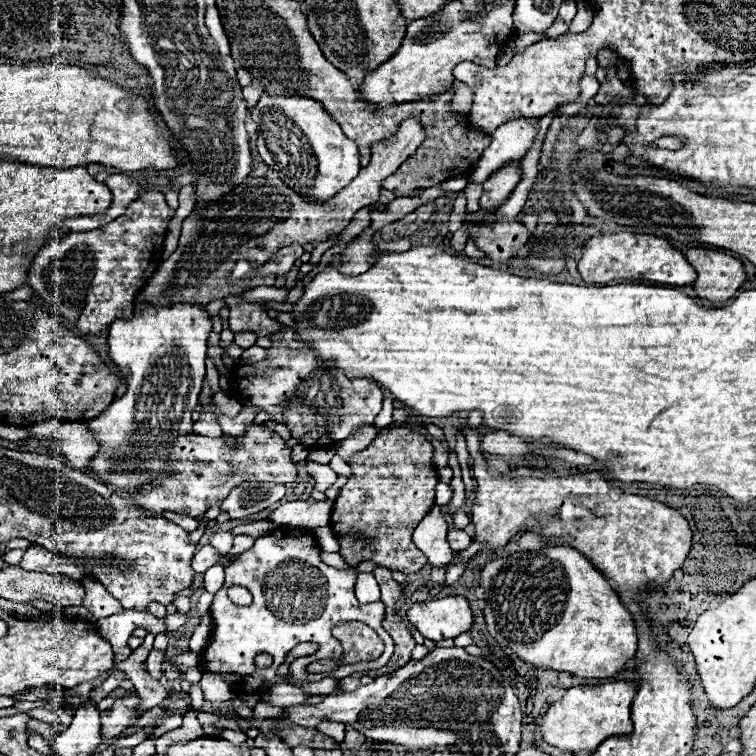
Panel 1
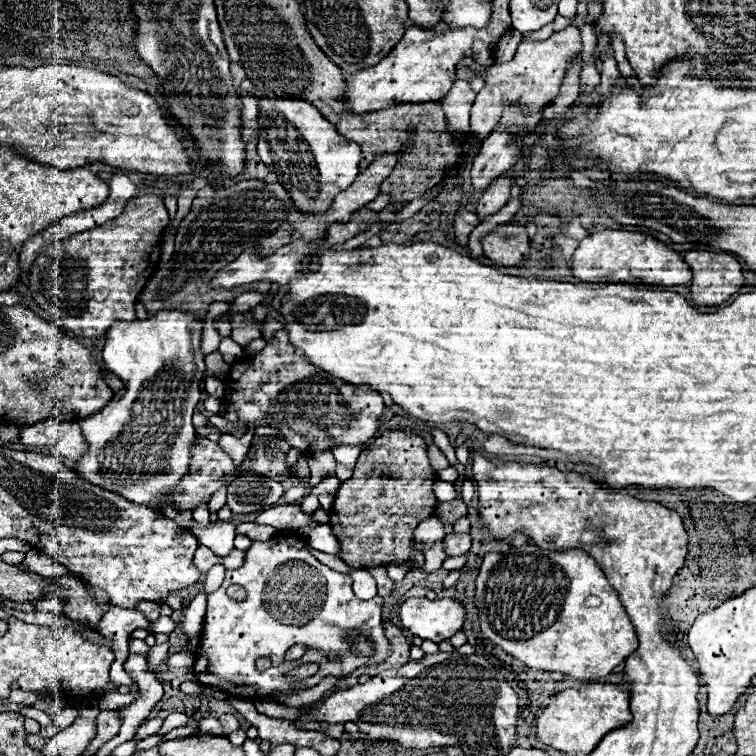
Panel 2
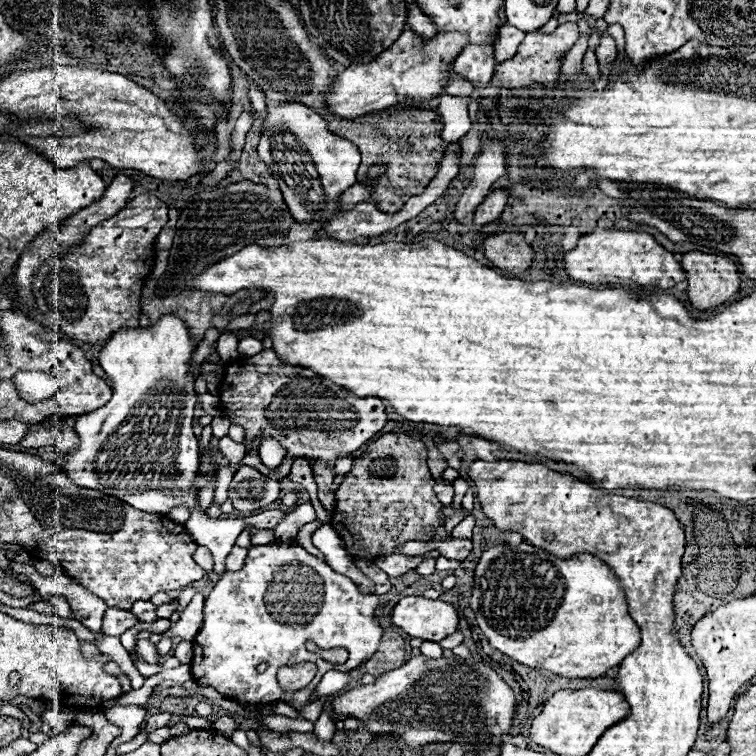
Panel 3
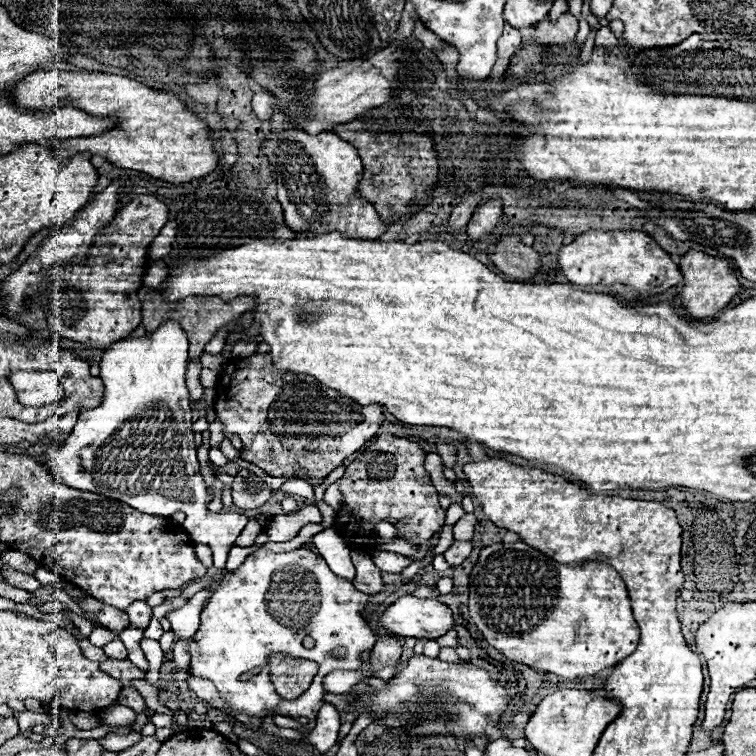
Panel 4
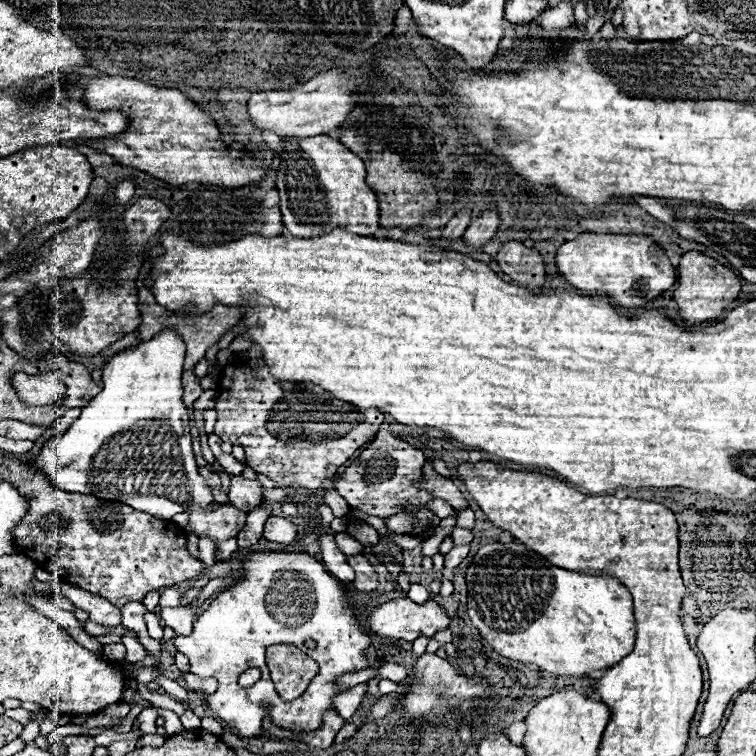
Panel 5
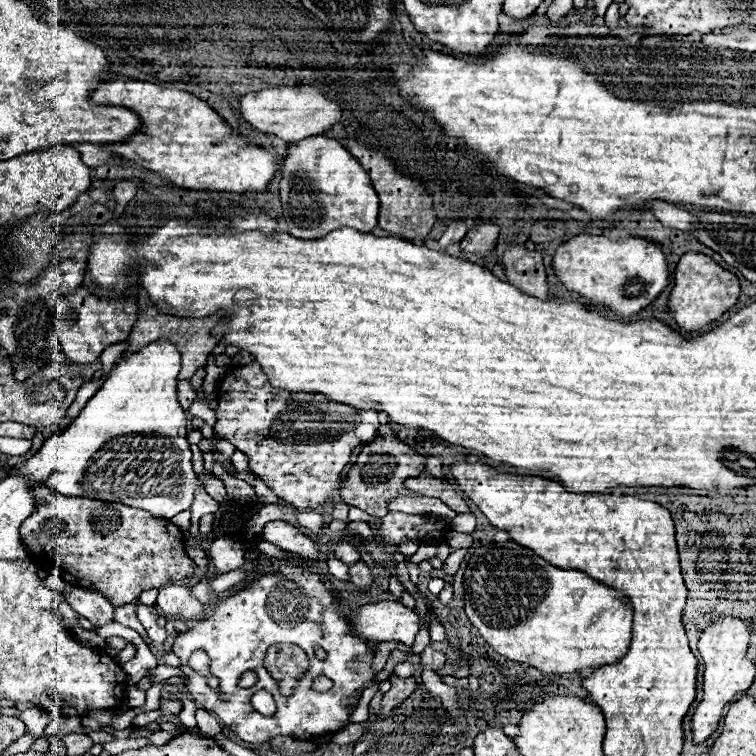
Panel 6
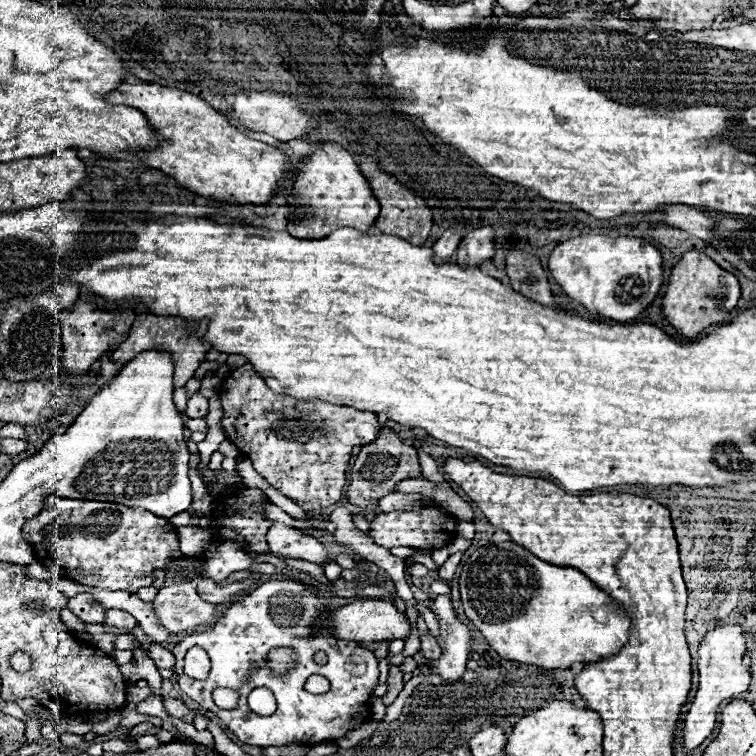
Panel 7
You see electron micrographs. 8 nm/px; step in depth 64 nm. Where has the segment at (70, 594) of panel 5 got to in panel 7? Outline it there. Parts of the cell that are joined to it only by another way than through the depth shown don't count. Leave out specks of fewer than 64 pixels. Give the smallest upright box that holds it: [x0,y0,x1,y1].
[68,594,106,624]

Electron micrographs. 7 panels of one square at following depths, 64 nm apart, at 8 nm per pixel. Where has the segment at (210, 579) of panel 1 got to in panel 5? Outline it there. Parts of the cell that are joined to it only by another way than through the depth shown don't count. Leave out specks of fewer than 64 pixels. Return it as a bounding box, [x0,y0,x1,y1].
[32,330,246,544]

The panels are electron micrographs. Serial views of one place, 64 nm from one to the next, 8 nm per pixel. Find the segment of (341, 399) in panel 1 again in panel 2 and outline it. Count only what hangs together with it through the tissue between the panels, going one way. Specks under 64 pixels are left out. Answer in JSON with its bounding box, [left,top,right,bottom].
[224,338,386,454]

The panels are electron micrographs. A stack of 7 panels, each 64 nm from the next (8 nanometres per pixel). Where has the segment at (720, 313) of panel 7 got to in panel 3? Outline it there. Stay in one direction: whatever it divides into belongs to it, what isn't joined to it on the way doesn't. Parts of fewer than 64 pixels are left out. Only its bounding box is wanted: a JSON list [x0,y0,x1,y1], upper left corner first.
[682,252,740,312]

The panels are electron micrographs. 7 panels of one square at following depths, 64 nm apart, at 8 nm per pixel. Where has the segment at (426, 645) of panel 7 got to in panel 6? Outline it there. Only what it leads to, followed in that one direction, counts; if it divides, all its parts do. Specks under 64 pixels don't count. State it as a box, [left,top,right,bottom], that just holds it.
[422,644,446,670]

